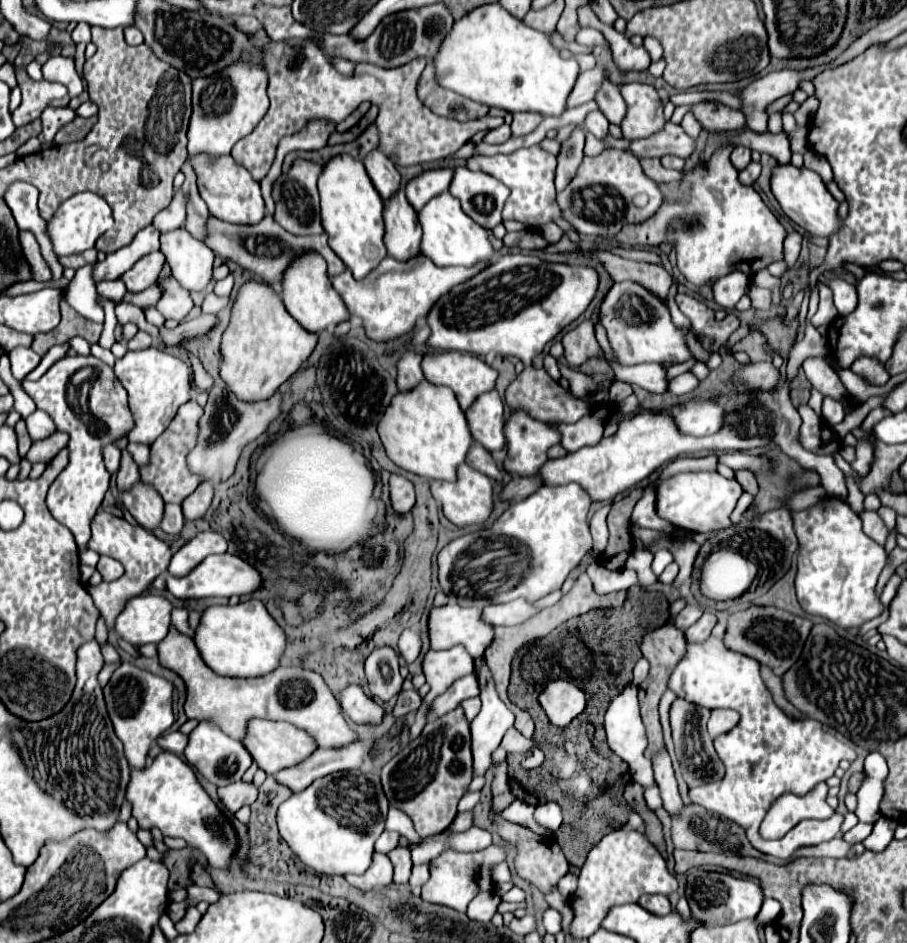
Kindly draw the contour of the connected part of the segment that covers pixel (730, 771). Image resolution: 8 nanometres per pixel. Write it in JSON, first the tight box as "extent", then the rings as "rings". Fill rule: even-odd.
{"extent":[668,635,856,859],"rings":[[[710,635],[700,647],[688,649],[686,657],[676,665],[668,687],[678,697],[684,697],[696,705],[709,709],[724,707],[740,713],[738,725],[726,735],[714,739],[716,753],[726,765],[726,777],[718,783],[690,789],[690,797],[696,805],[702,805],[704,809],[738,823],[744,827],[752,847],[756,847],[760,853],[780,859],[790,859],[796,849],[830,841],[840,833],[844,819],[832,817],[826,821],[804,819],[778,841],[768,841],[760,835],[760,823],[764,821],[776,797],[786,791],[806,795],[820,781],[826,781],[830,775],[834,775],[842,759],[854,761],[856,751],[838,741],[834,735],[826,733],[822,723],[814,719],[788,719],[772,701],[772,695],[760,677],[758,661],[726,649],[722,639]]]}

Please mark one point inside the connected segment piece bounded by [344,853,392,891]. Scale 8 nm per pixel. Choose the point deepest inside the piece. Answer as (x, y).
(380, 873)

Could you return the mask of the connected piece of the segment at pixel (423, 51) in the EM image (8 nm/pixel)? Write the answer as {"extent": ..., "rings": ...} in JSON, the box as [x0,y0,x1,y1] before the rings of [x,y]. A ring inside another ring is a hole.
{"extent":[324,1,454,67],"rings":[[[436,1],[432,5],[424,5],[424,7],[414,7],[414,9],[406,9],[406,11],[398,11],[392,13],[388,17],[384,17],[378,27],[372,31],[370,37],[366,39],[356,39],[354,35],[324,35],[326,41],[326,57],[332,55],[340,55],[346,57],[354,63],[374,63],[380,67],[400,67],[410,63],[416,57],[426,57],[426,59],[434,59],[440,51],[440,45],[444,41],[444,37],[450,33],[454,25],[454,17],[450,13],[450,9],[442,3]]]}

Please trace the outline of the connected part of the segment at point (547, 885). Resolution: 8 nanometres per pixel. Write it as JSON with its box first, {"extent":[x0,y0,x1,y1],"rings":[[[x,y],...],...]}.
{"extent":[494,817,568,893],"rings":[[[498,817],[494,823],[496,823],[498,835],[518,849],[518,859],[516,859],[518,875],[522,879],[530,881],[532,885],[536,885],[542,893],[550,893],[552,889],[558,889],[558,881],[568,873],[568,861],[564,857],[562,847],[558,845],[558,841],[552,835],[544,835],[544,837],[536,835],[530,829],[516,825],[516,823],[510,823],[502,817]]]}

